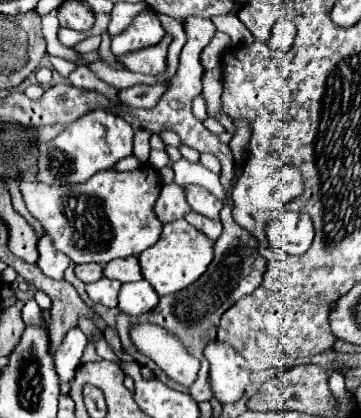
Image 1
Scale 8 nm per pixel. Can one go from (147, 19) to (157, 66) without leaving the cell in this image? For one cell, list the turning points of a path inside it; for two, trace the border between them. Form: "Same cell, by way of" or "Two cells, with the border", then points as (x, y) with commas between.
Two cells, with the border (117, 57), (153, 46), (160, 42), (161, 37), (164, 37), (165, 33)

